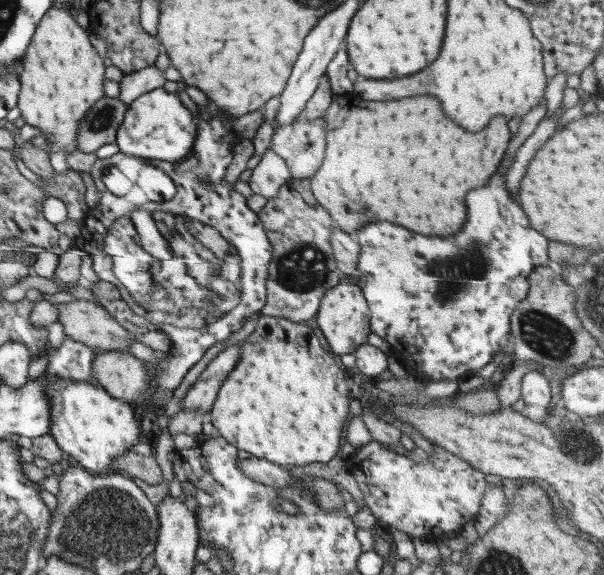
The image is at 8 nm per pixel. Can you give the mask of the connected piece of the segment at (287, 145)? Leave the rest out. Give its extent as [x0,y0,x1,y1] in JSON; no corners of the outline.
[268,116,326,179]

